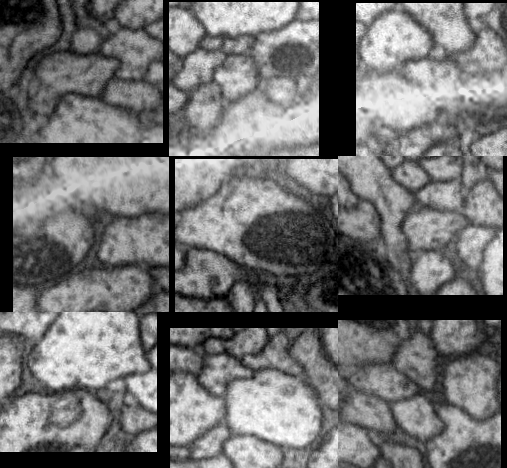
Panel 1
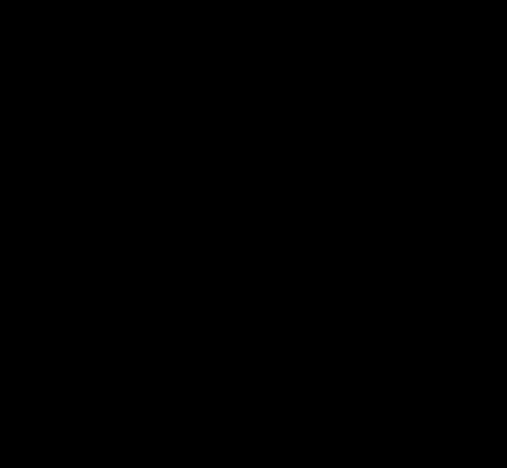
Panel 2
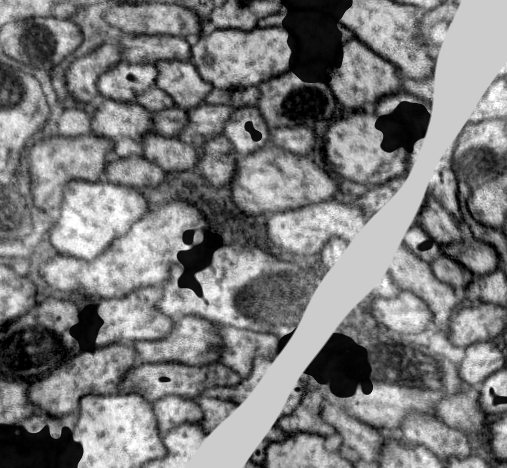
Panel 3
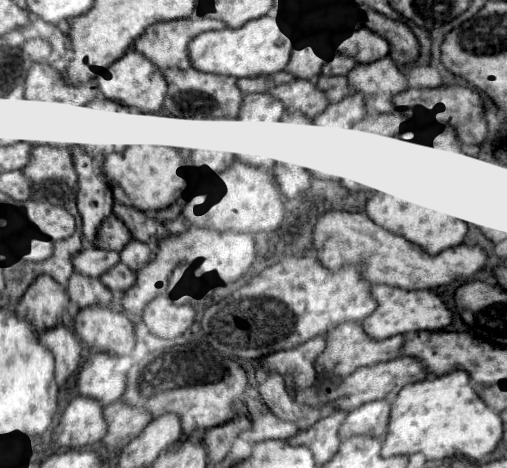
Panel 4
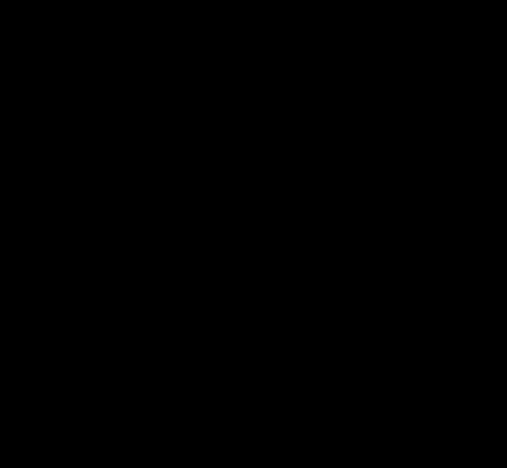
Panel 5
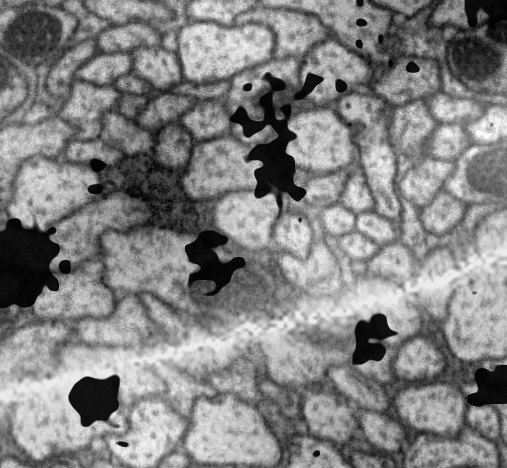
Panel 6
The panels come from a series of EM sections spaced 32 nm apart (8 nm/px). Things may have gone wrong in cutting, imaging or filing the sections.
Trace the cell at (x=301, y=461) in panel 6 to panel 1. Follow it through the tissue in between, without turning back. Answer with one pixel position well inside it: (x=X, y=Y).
(x=338, y=443)

